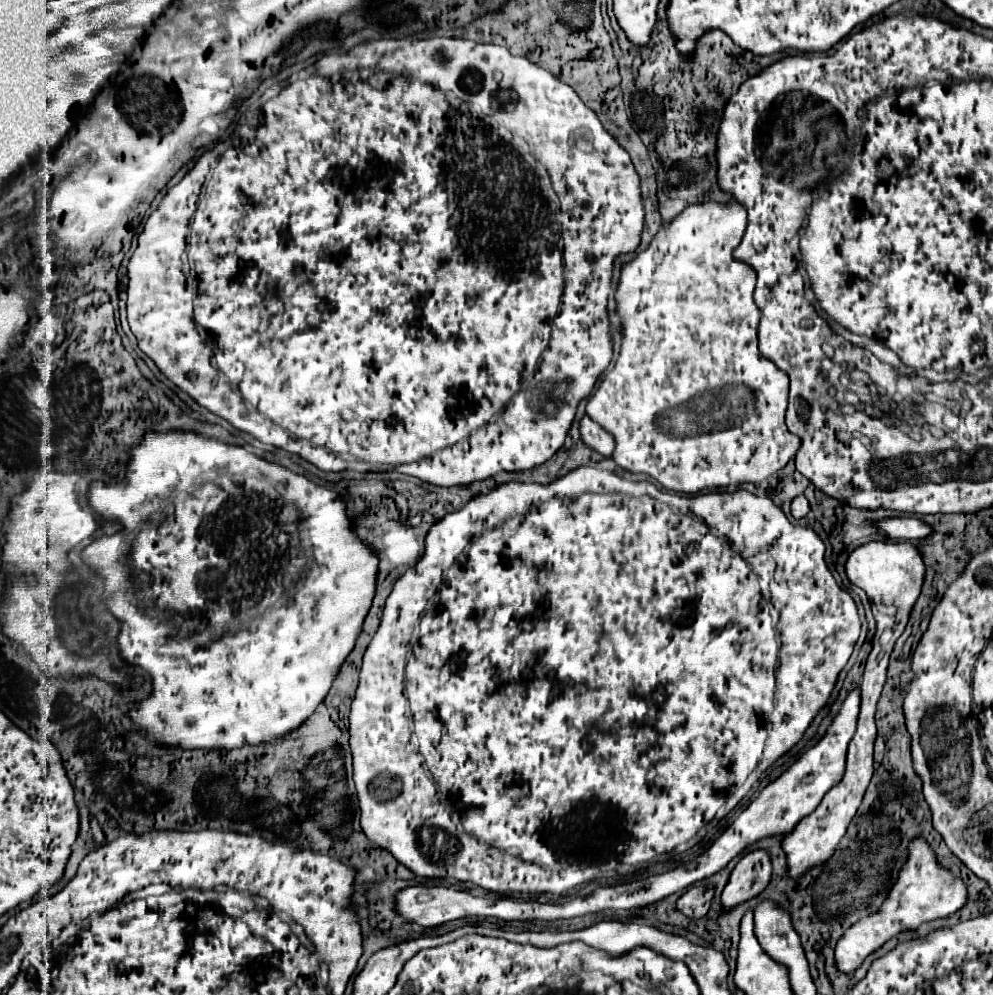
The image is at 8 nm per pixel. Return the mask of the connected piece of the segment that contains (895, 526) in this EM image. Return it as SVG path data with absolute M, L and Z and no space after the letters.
M890 518L890 520L880 520L878 528L888 534L892 540L924 540L930 534L934 534L934 528L922 522L920 518Z

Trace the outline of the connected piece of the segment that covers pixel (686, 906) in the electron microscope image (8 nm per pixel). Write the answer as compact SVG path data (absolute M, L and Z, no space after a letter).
M704 884L704 886L694 886L686 894L678 898L678 910L684 912L690 918L702 918L708 914L710 904L714 898L714 884Z

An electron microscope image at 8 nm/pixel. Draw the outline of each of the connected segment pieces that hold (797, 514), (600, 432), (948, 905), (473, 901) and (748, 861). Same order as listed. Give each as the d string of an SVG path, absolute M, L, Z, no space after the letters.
M800 494L798 498L794 498L794 502L792 502L792 516L794 516L796 520L800 520L800 518L804 518L808 512L810 512L810 504L808 504L806 496Z
M584 416L580 422L580 434L582 434L584 444L588 444L592 450L600 452L602 456L610 458L614 454L614 448L616 448L614 438L598 422L590 420L588 416Z
M918 836L908 844L906 862L902 864L900 874L898 874L896 882L890 886L888 896L884 898L882 906L876 912L860 918L856 924L852 924L838 940L836 952L834 952L836 968L842 974L850 976L886 940L892 940L900 932L916 930L922 922L950 918L958 910L962 910L966 904L968 904L968 888L962 882L962 878L952 874L946 866L942 866L938 862L936 852L930 848L930 844L922 836Z
M416 886L416 888L404 888L396 894L396 910L400 916L404 916L410 922L416 922L420 926L438 926L450 920L468 918L468 916L484 916L486 912L486 900L474 898L468 892L462 890L450 890L442 886Z
M750 850L742 860L736 864L730 882L722 892L722 904L726 910L756 898L770 882L772 862L766 850Z

